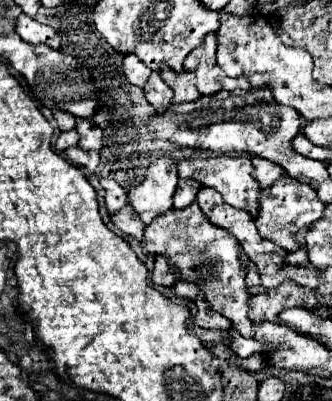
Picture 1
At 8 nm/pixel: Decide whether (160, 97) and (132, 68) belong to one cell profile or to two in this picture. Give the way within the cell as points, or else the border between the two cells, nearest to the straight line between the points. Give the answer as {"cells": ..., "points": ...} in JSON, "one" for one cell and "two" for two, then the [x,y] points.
{"cells":"two","points":[[143,89],[152,71]]}

